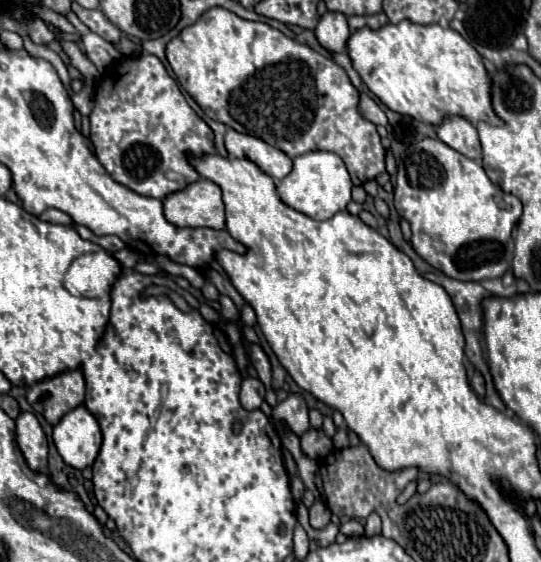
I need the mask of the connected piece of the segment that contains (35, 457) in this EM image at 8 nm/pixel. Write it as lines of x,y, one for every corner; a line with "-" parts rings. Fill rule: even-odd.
29,412
17,418
17,444
33,472
47,472
47,440
37,418

